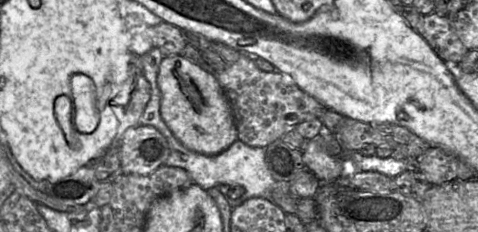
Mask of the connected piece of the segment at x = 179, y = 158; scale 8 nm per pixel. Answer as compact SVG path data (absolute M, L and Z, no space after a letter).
M155 47L139 57L142 65L142 73L150 84L150 99L138 125L152 126L166 138L169 146L169 156L164 165L184 169L190 175L192 182L205 191L219 185L243 186L245 193L239 199L228 201L231 209L242 204L247 199L253 197L264 198L267 193L274 189L280 189L290 194L288 182L278 182L271 176L265 162L265 148L251 147L237 139L228 149L220 154L208 156L188 150L181 144L160 116L160 91L157 87L157 76L162 58L163 56L160 51Z

